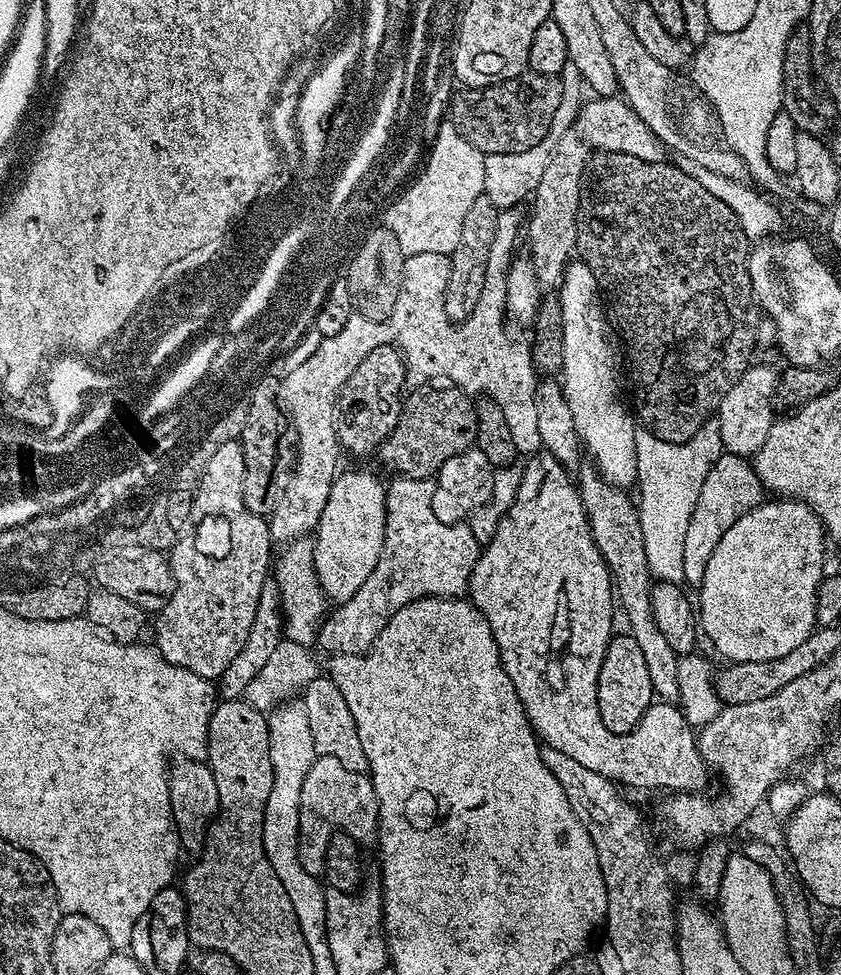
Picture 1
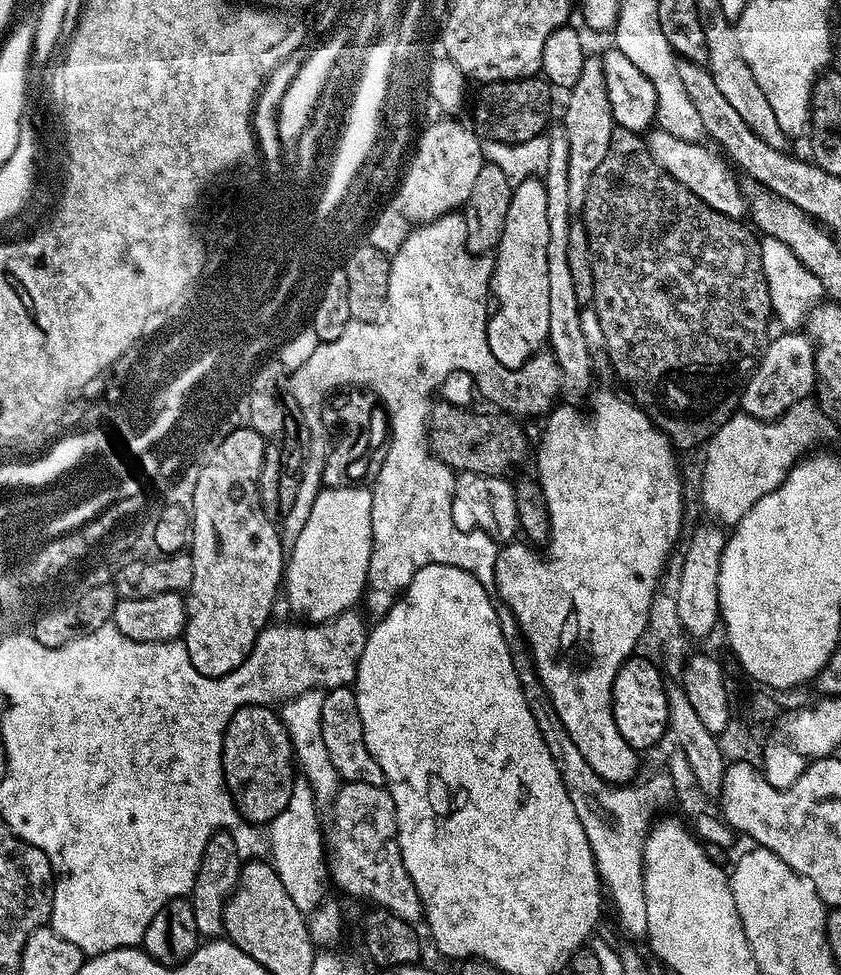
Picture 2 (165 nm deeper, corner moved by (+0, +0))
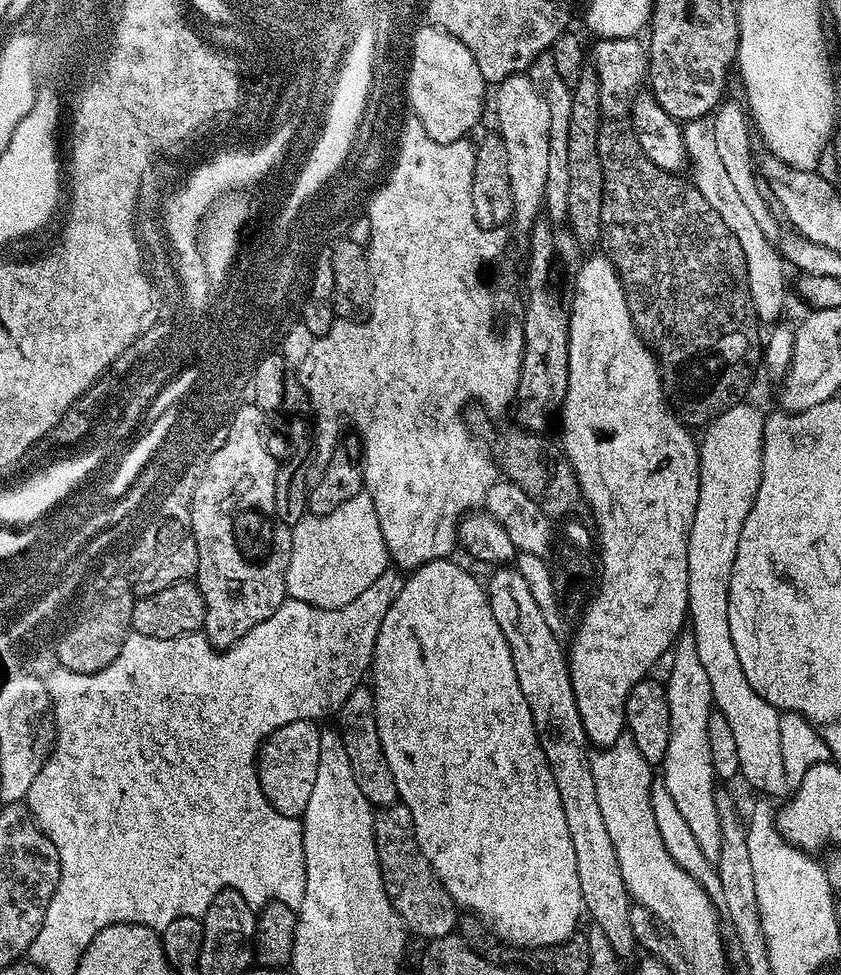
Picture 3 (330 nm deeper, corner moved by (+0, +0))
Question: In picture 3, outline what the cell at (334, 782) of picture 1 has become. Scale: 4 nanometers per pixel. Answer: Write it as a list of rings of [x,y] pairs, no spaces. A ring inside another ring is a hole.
[[[397,802],[388,808],[379,809],[374,816],[374,834],[376,835],[376,853],[380,863],[384,889],[394,906],[394,910],[402,918],[405,928],[413,937],[421,936],[421,941],[424,942],[453,935],[458,928],[458,905],[452,899],[452,895],[444,889],[440,879],[434,874],[426,854],[422,854],[414,834],[414,818],[408,807]]]

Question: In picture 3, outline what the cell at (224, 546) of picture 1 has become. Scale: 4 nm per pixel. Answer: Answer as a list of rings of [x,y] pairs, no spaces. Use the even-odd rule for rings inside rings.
[[[244,404],[237,409],[228,424],[227,432],[225,432],[223,439],[220,440],[217,449],[213,452],[214,459],[208,464],[207,471],[196,477],[196,484],[193,487],[191,536],[196,539],[196,545],[198,546],[198,570],[194,577],[194,583],[200,588],[201,596],[205,602],[203,635],[208,637],[213,648],[217,650],[233,648],[247,632],[254,630],[254,626],[258,626],[263,620],[274,615],[284,604],[288,591],[286,570],[288,569],[290,550],[292,549],[292,528],[283,524],[276,517],[276,511],[274,510],[274,482],[276,481],[278,460],[272,457],[272,452],[268,449],[268,440],[264,437],[264,428],[266,429],[266,417],[256,405]]]

